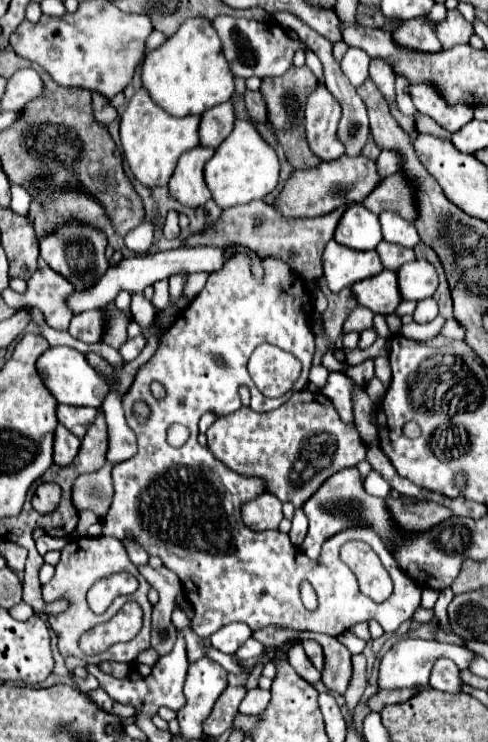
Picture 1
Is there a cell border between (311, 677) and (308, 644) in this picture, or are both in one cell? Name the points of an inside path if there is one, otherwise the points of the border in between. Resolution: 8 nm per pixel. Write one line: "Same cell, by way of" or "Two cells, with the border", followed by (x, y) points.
Two cells, with the border (299, 642), (306, 655), (310, 658), (310, 661), (314, 664), (314, 667), (321, 672)

